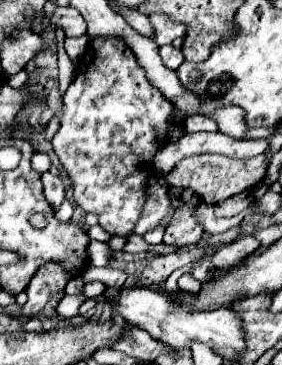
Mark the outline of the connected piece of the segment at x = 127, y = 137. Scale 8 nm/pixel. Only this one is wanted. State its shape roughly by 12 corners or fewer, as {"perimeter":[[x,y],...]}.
{"perimeter":[[88,45],[52,147],[76,205],[134,231],[172,103]]}

